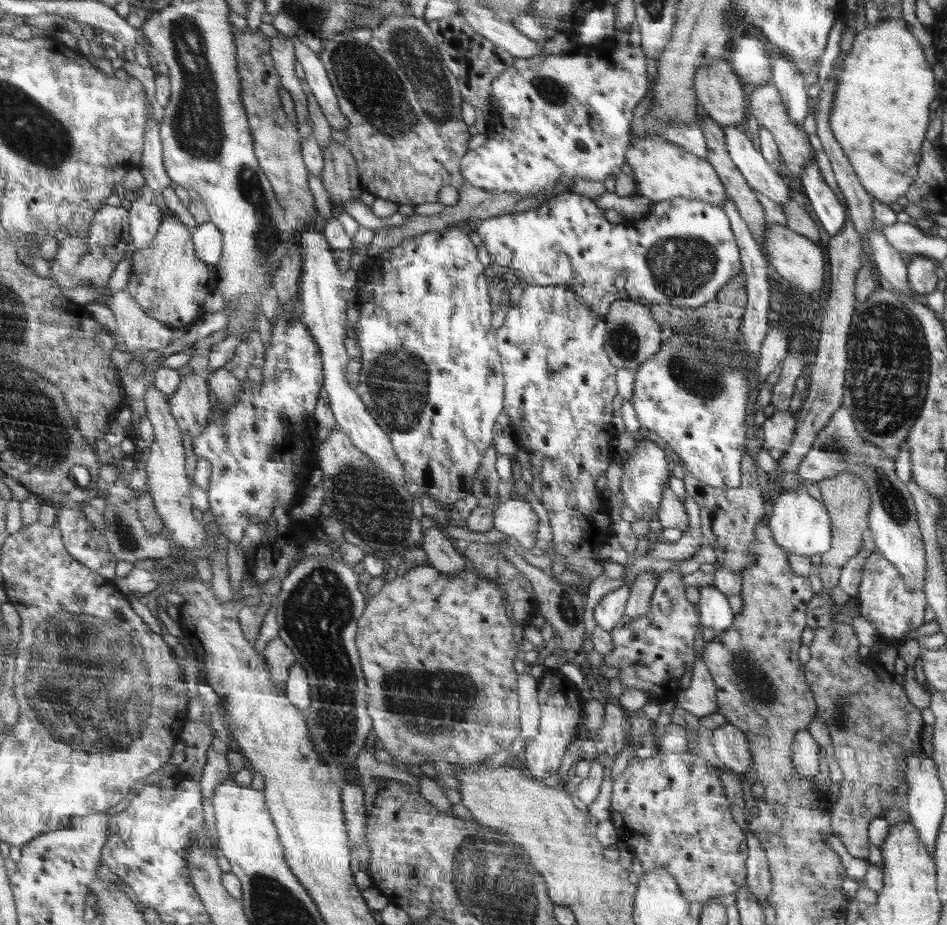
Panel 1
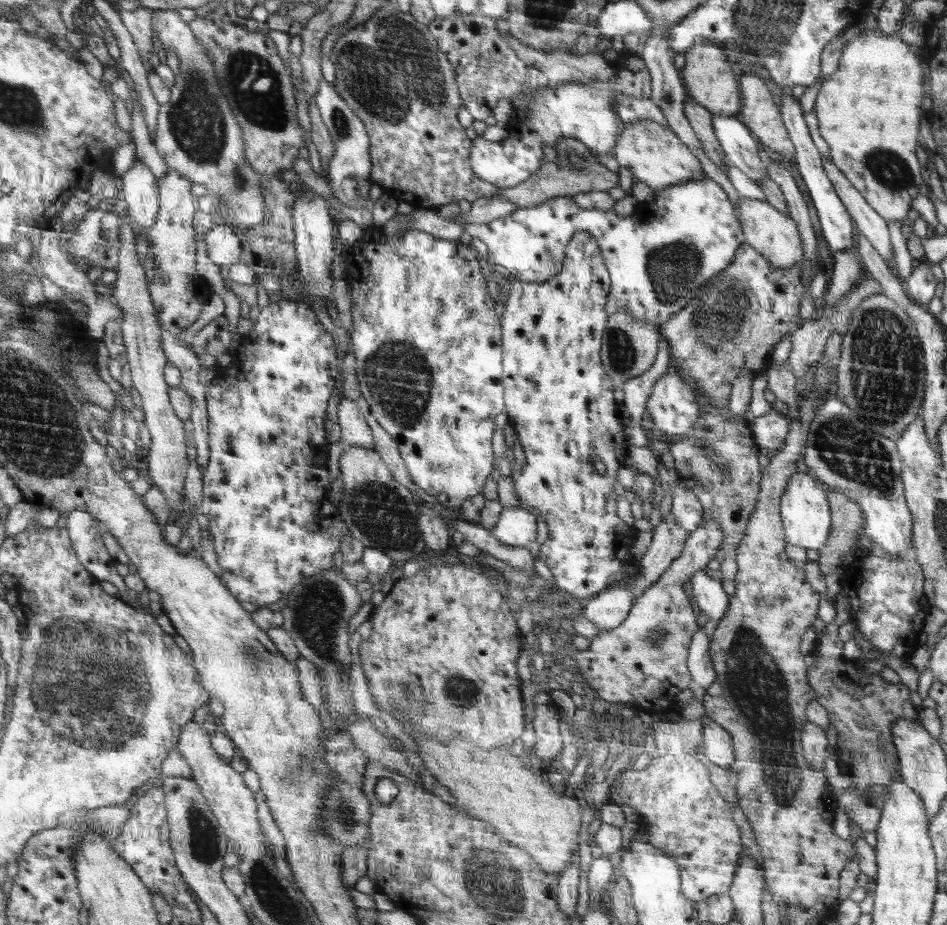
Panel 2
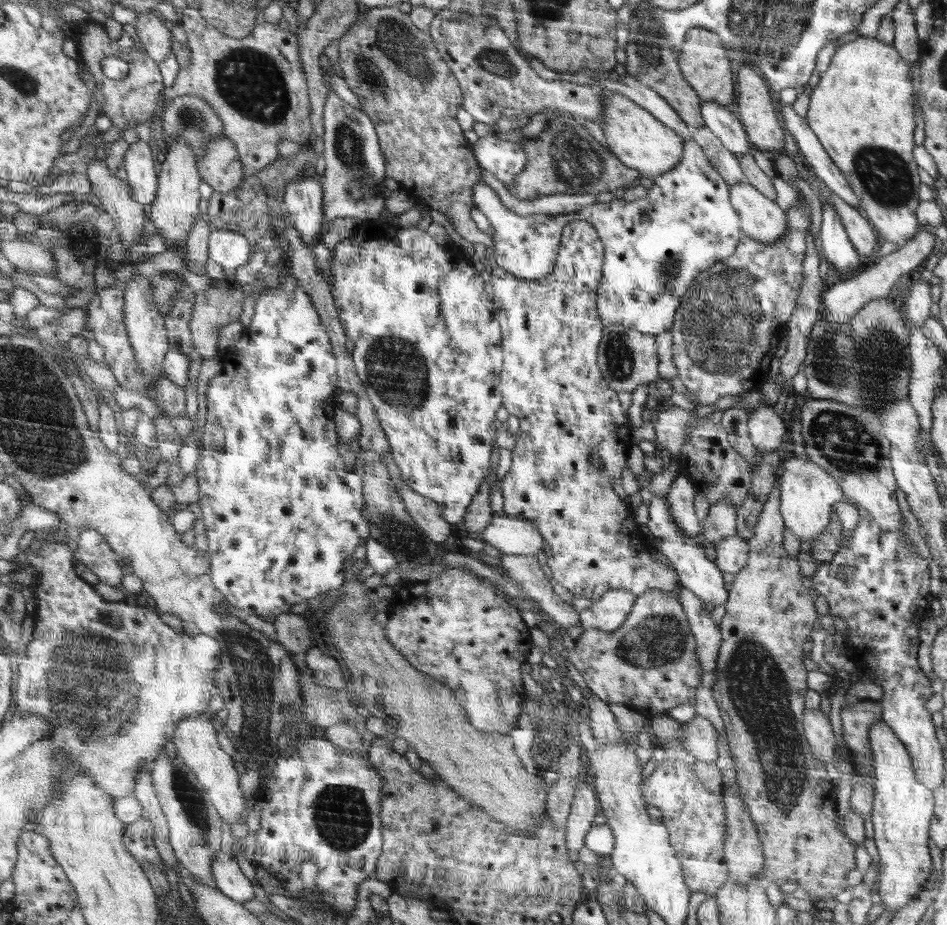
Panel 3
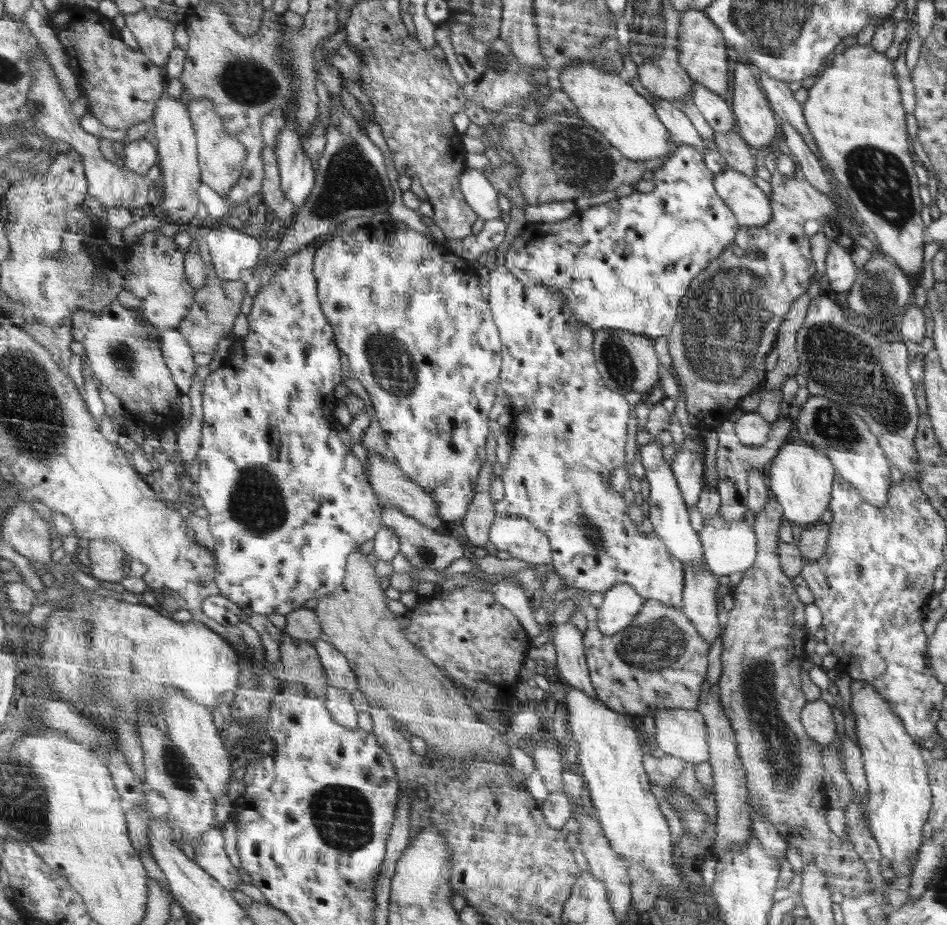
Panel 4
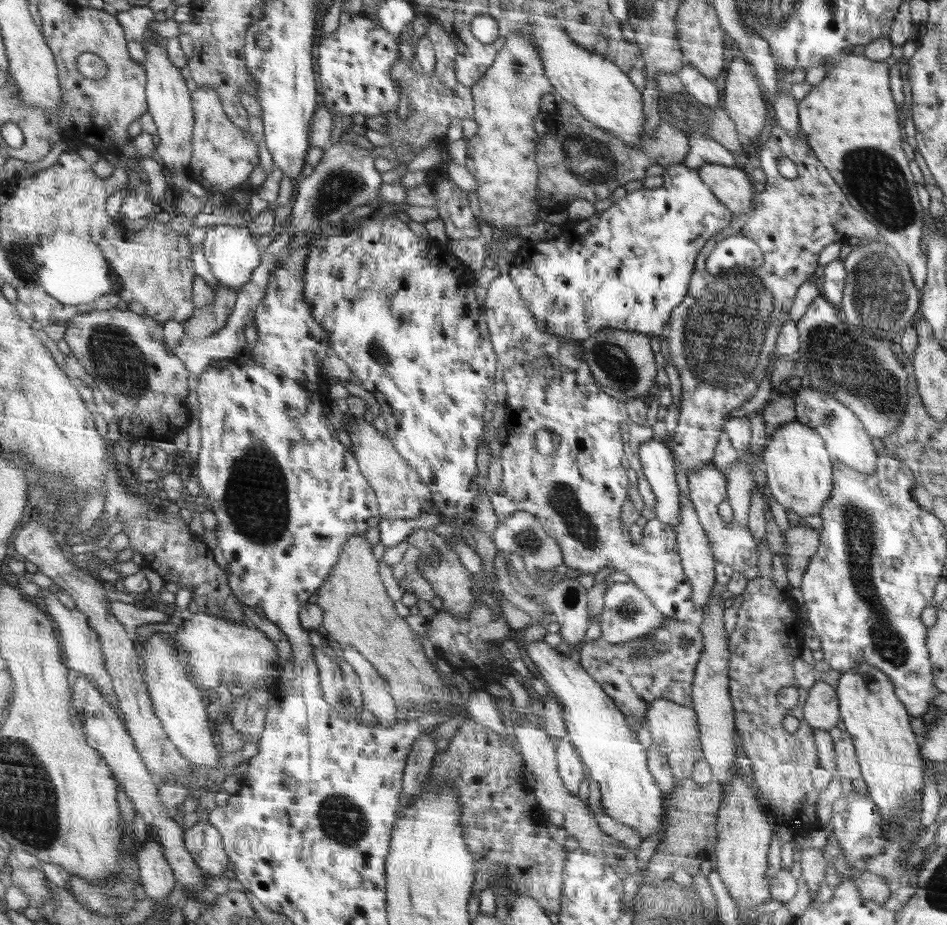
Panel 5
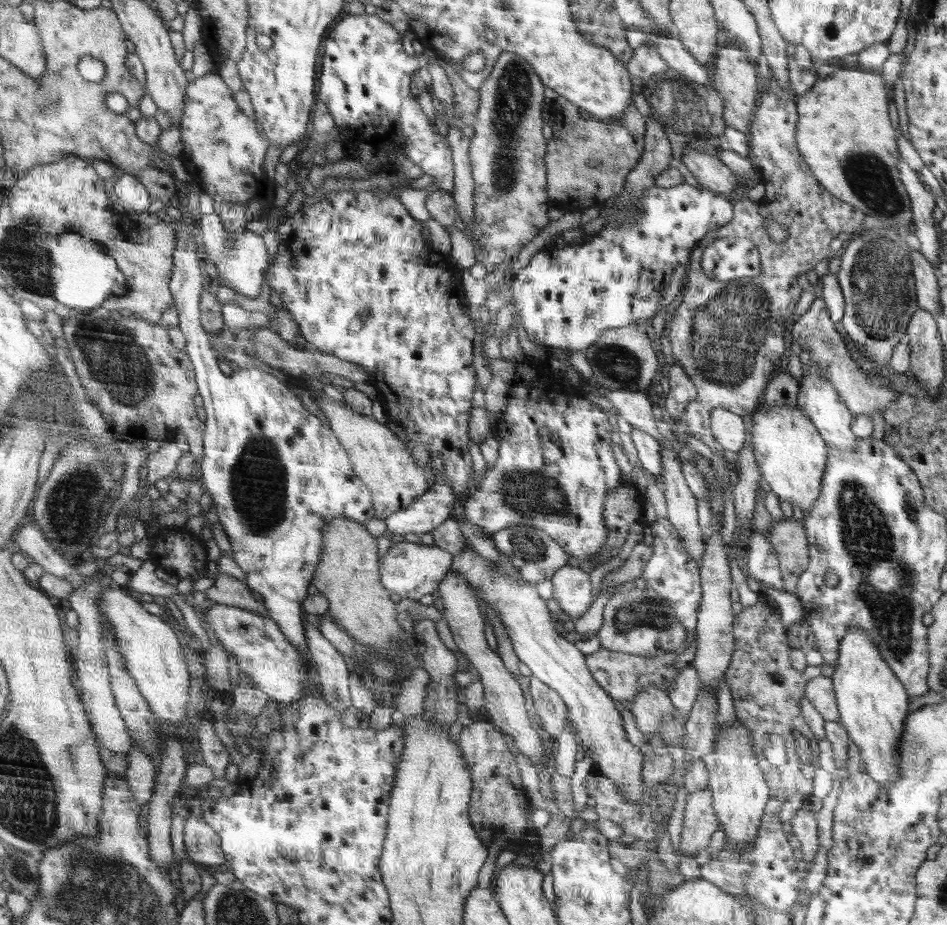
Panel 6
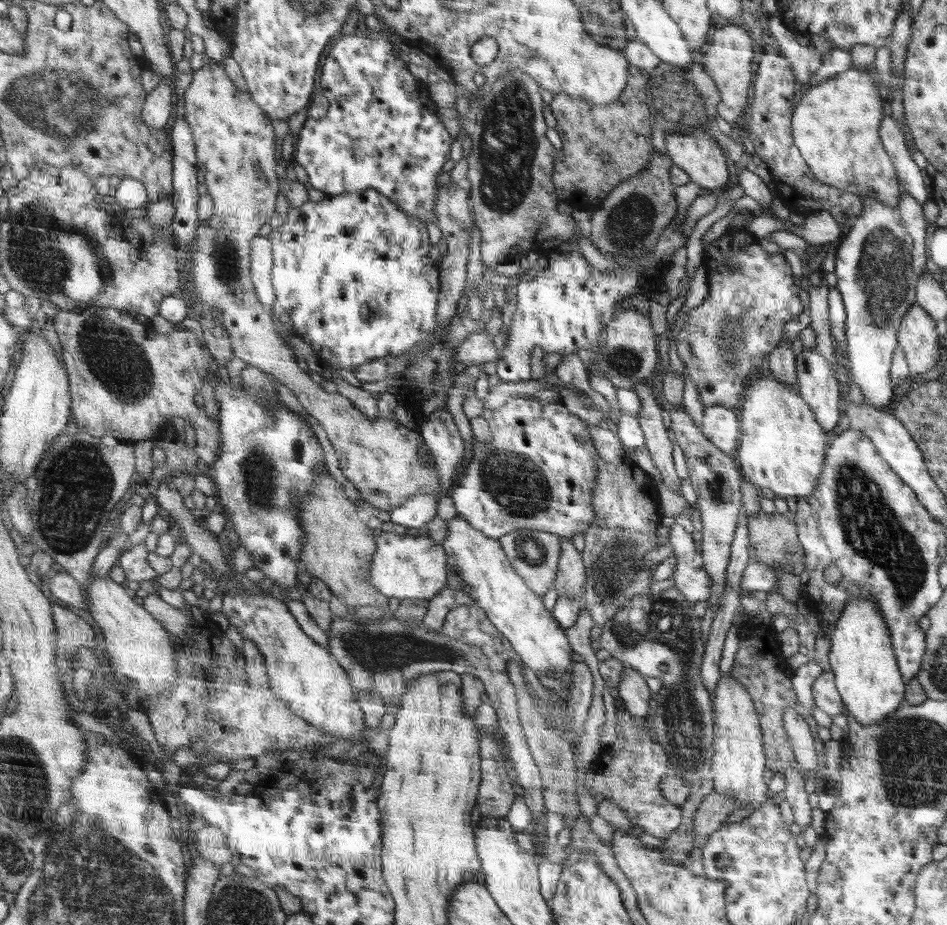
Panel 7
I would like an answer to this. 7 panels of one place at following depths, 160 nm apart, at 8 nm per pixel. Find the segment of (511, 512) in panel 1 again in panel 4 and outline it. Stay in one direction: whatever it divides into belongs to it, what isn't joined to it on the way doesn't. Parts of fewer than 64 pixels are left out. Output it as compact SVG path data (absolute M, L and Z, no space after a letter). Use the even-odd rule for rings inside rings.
M497 516L489 530L489 541L498 551L506 551L513 557L520 558L531 564L551 564L553 562L552 545L546 533L521 516Z

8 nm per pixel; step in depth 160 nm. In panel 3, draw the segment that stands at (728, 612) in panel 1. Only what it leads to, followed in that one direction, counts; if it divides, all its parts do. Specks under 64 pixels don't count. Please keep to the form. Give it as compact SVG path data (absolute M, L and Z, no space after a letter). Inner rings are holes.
M653 496L649 505L647 526L656 538L655 551L662 553L670 560L678 573L682 588L691 590L693 593L698 594L703 601L712 602L715 606L725 604L729 597L729 591L724 586L723 572L706 557L705 550L698 539L685 537L681 533L679 526L673 521L667 506L669 504L665 497L658 498L656 496Z

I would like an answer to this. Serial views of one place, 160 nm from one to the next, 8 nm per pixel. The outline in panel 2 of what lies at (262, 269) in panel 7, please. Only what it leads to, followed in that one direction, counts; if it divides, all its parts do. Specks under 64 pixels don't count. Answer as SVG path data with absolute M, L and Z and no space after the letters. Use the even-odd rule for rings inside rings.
M219 221L205 234L208 258L215 265L225 269L242 261L242 241L237 233L226 224Z

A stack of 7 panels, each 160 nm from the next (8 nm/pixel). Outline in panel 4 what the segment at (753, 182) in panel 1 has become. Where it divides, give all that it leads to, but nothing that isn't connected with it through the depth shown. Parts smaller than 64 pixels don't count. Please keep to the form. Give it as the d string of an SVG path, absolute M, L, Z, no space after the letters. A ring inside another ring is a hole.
M695 83L691 98L714 132L725 133L736 129L733 110L723 96L711 91L702 83Z

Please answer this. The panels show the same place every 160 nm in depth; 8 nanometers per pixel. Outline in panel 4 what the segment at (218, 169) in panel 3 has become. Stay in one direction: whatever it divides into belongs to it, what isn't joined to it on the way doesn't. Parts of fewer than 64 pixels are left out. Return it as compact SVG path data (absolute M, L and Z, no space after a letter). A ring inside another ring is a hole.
M193 99L189 109L198 133L198 160L201 163L202 182L218 194L226 196L241 178L248 152L241 141L225 127L211 100Z

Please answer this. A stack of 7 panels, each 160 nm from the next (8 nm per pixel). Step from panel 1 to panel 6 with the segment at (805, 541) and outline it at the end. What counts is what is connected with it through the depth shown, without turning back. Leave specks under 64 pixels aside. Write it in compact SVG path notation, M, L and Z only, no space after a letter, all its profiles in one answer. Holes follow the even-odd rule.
M788 406L760 408L758 412L752 414L749 421L751 421L752 452L762 480L768 482L771 491L779 496L780 500L796 504L803 511L809 509L820 496L824 464L826 464L826 442L817 431L816 425L806 413L800 412L800 408L788 408Z

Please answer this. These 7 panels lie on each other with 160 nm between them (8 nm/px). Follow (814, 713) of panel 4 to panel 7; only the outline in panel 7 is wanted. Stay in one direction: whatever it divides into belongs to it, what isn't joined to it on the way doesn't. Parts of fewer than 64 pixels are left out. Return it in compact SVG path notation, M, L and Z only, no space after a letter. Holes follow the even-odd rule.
M831 670L823 672L814 681L811 691L815 706L826 714L834 717L844 711L845 703L837 688L836 676Z

